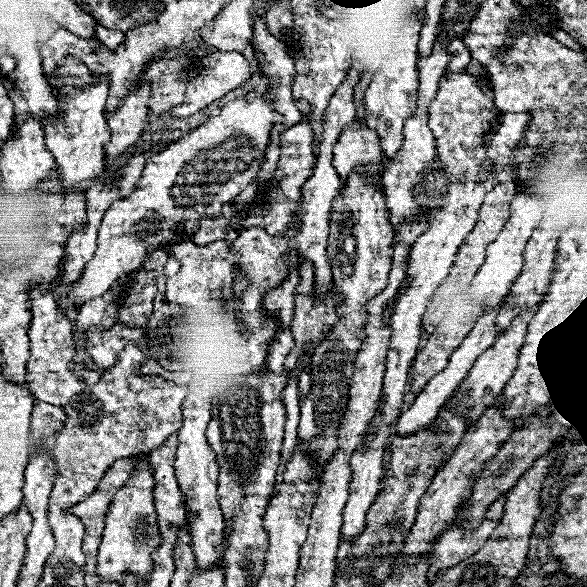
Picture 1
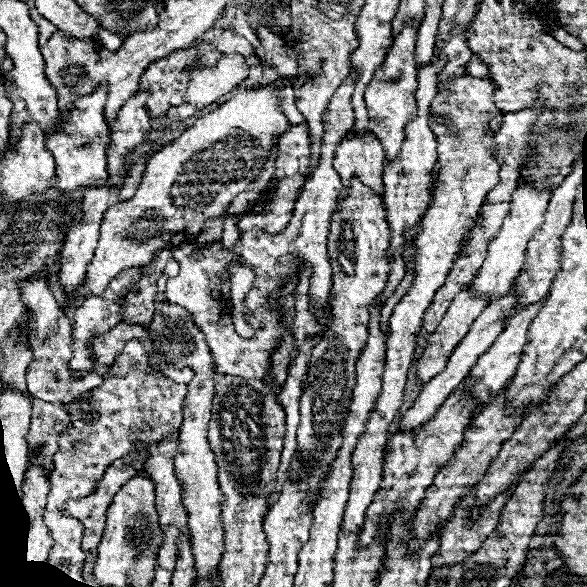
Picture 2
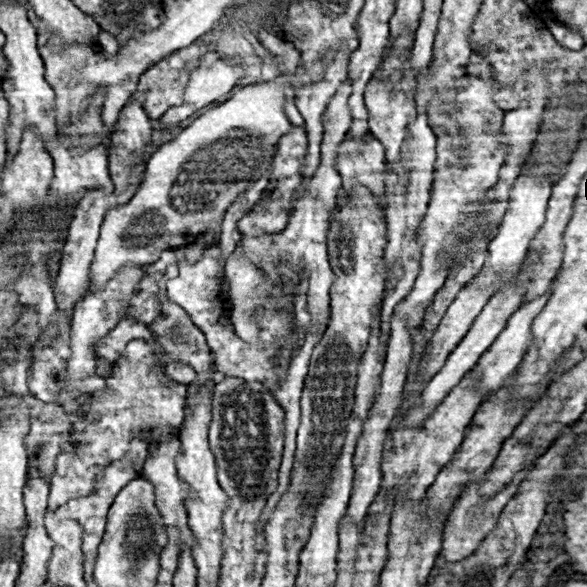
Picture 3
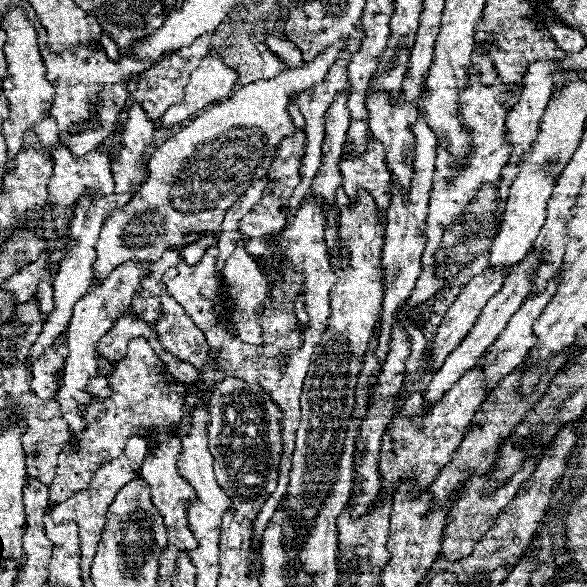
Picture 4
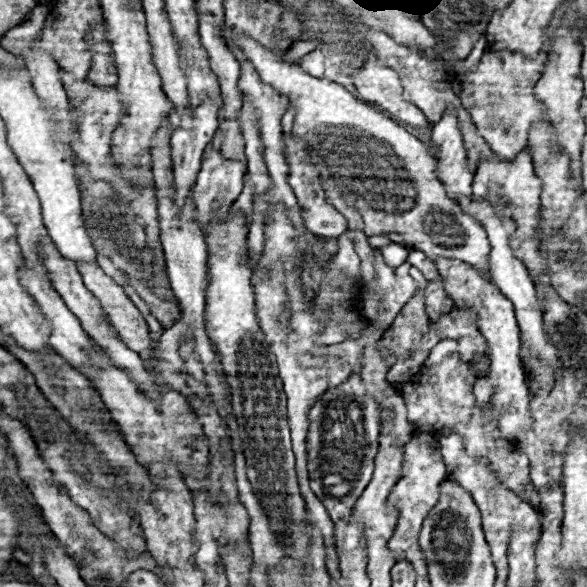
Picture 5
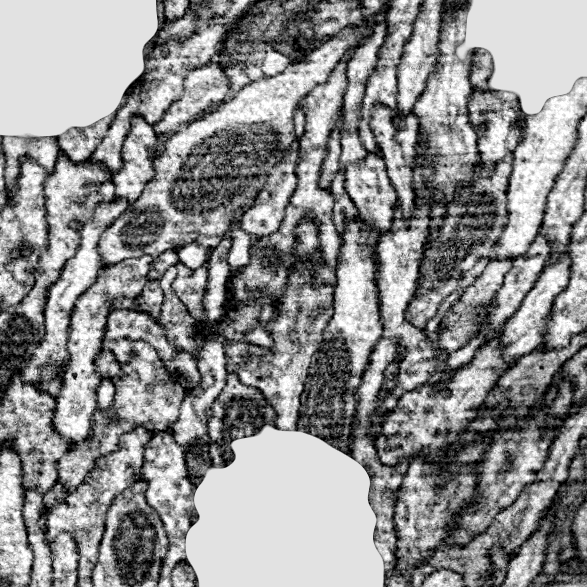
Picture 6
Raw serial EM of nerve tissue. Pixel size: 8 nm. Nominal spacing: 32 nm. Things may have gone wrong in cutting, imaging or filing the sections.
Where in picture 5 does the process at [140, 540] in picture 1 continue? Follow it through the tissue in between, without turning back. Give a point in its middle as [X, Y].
[460, 573]

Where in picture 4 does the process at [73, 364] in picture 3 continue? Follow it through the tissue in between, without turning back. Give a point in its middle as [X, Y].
[94, 315]

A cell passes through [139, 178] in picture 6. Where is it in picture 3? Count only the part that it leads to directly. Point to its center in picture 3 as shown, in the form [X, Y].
[132, 132]

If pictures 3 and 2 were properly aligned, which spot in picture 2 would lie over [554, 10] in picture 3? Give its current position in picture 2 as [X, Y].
[555, 11]

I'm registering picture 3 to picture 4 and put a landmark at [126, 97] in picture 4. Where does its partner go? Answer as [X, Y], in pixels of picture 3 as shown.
[125, 98]

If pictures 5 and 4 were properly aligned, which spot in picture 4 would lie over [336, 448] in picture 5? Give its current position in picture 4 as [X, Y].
[250, 448]

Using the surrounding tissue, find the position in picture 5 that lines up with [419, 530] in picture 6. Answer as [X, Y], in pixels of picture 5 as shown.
[167, 530]

